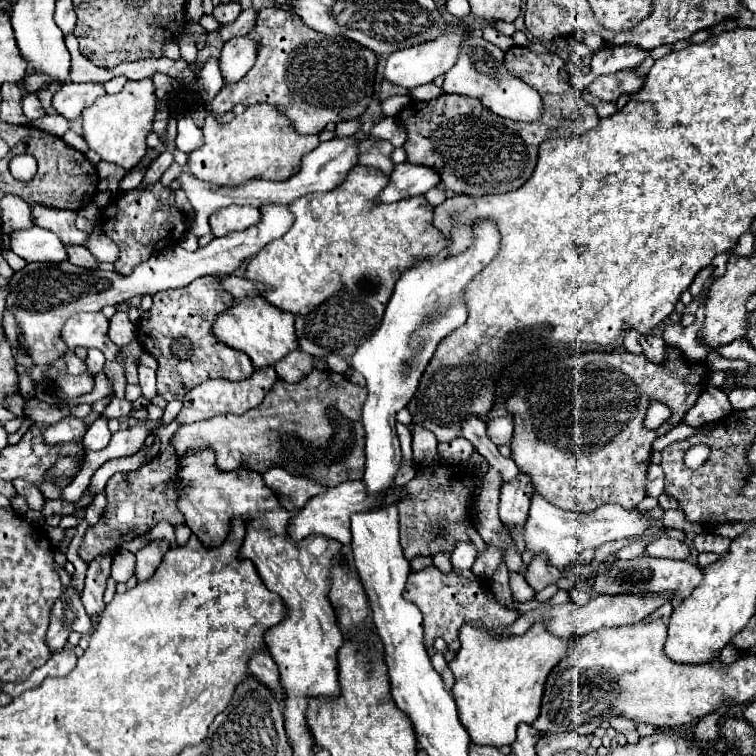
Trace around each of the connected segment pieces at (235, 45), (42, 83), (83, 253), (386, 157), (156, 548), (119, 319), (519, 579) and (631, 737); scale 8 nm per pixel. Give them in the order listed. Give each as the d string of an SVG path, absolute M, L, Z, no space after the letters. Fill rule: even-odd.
M238 36L224 44L220 54L220 70L226 84L238 82L256 60L256 44L250 36Z
M34 70L34 72L30 72L26 78L24 78L24 90L26 92L38 92L38 90L42 90L42 88L48 88L50 86L50 76L46 76L44 72L38 72L38 70Z
M64 246L66 252L68 252L68 260L74 264L74 266L82 266L82 268L88 268L88 270L94 270L98 268L98 262L96 258L84 248L84 246Z
M366 138L360 144L360 164L362 166L374 166L380 168L386 176L394 170L392 162L394 146L382 138Z
M154 540L154 542L146 544L144 548L140 548L136 552L136 576L138 576L138 580L148 580L156 572L162 556L168 550L170 550L168 540Z
M116 312L110 318L110 340L118 346L126 346L136 338L136 326L128 320L128 312Z
M510 572L510 590L518 602L526 602L526 600L534 598L534 590L528 586L528 582L524 580L522 574Z
M613 717L610 719L610 725L618 732L624 734L628 743L635 744L640 740L640 735L636 730L637 724L632 722L632 720L628 720L624 717Z

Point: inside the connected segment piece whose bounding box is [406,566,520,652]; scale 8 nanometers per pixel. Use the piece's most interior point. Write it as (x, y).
(447, 601)

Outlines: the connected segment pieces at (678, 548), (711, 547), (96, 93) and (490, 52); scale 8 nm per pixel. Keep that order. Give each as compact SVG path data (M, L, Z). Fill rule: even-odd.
M660 538L652 544L646 546L646 554L648 556L658 556L658 558L674 558L674 560L686 560L690 556L692 548L686 542L674 540L674 538Z
M698 534L694 538L694 548L698 552L714 552L718 556L726 554L730 546L730 538L722 538L718 534Z
M68 82L64 84L56 94L54 94L54 102L52 106L56 108L56 112L68 120L74 120L82 114L84 108L92 106L96 98L104 96L104 86L102 84L94 84L94 82L86 82L86 84L74 84Z
M482 36L468 38L462 44L460 58L456 66L450 72L446 72L446 82L442 88L446 94L464 94L476 98L482 102L484 108L502 118L530 122L542 114L542 102L538 92L532 86L524 84L520 78L512 76L504 66L504 52L498 46L486 42Z

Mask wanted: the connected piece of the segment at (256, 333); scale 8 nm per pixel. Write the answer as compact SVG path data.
M262 298L236 300L236 304L230 310L226 310L222 316L216 318L212 332L224 344L246 352L256 368L274 366L288 352L298 350L298 338L294 332L294 316L290 316L290 312L282 312L280 308L272 306L270 302Z

